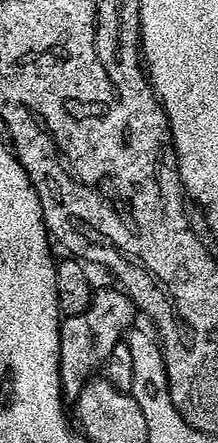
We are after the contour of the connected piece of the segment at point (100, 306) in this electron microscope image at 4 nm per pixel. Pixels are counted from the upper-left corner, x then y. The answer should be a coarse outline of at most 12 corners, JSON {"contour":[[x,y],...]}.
{"contour":[[93,289],[60,336],[60,388],[79,397],[138,315],[123,289]]}

